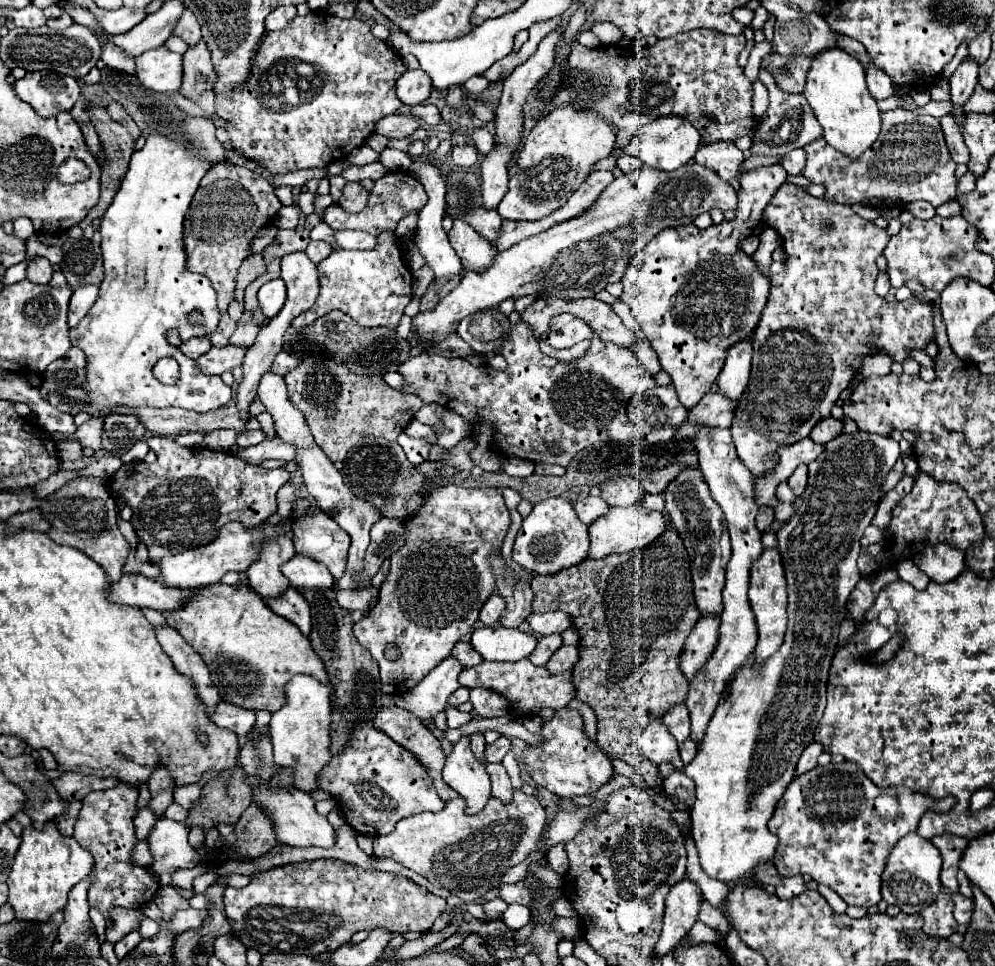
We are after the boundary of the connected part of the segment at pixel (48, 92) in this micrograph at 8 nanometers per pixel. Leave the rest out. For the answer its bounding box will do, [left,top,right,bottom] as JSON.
[15,70,81,118]

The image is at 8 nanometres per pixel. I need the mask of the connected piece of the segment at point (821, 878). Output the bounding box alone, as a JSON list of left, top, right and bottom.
[769,762,955,908]

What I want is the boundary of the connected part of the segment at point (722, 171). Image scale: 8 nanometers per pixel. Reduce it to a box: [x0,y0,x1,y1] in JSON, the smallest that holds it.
[695,142,745,192]

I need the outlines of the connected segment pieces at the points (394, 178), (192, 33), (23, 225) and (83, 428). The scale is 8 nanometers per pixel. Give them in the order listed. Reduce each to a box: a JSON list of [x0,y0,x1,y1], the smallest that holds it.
[[323,170,427,236],[175,10,201,46],[13,218,35,240],[53,418,103,452]]

